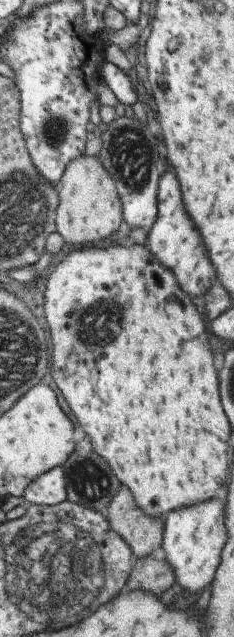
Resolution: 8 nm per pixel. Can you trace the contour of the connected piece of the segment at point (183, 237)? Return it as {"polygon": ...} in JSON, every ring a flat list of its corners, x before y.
{"polygon":[[166,167,157,182,157,215,147,231,145,247,154,254,164,268,170,270,182,292,191,298,206,294,217,280,214,268,210,264,206,248,202,246,202,238,198,238,198,230,194,230,192,220,186,218,178,190,178,180,174,172,166,170]]}

